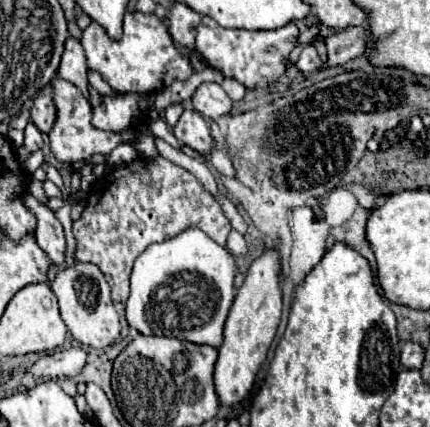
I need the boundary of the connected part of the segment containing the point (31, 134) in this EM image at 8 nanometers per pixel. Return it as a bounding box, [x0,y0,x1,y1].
[17,121,43,161]

